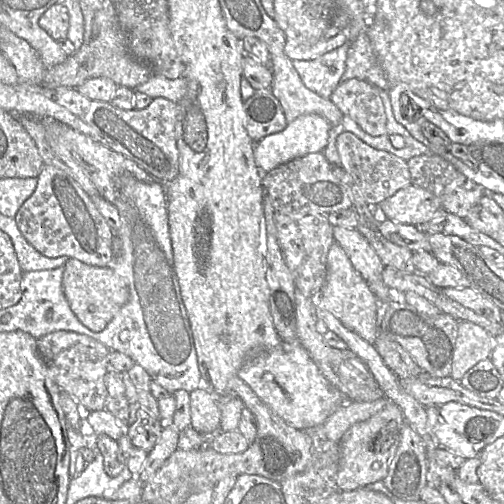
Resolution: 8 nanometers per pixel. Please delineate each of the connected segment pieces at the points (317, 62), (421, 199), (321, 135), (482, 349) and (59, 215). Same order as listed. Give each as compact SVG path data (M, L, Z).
M344 44L313 60L293 60L301 81L310 90L330 99L341 82L346 67L348 46Z
M413 184L398 190L378 205L380 215L398 223L421 227L442 208L429 190Z
M304 114L289 122L280 132L254 144L254 158L263 172L294 158L323 152L328 142L329 122L318 114Z
M459 321L450 376L460 381L478 362L490 358L493 345L494 337L484 328L470 321Z
M44 165L35 191L21 205L14 219L24 238L42 255L49 258L67 256L87 265L110 267L114 233L92 198L65 171Z

